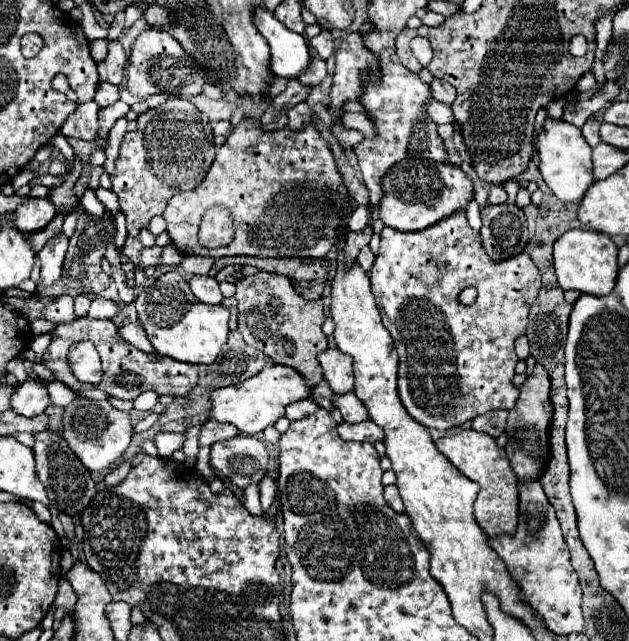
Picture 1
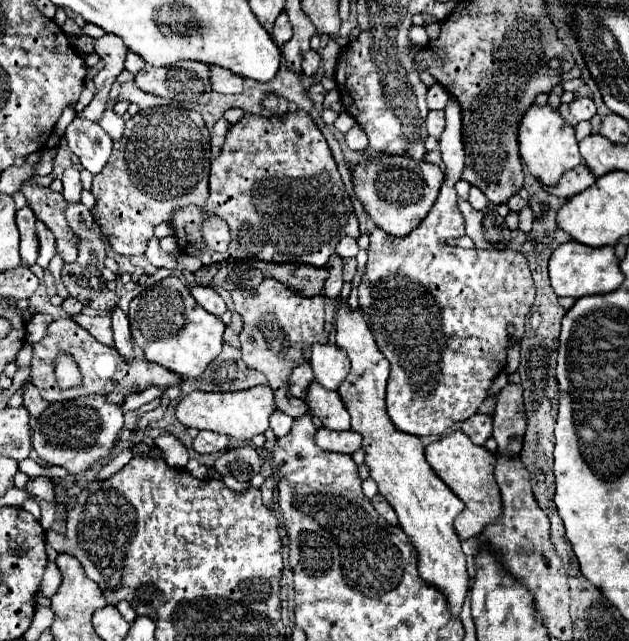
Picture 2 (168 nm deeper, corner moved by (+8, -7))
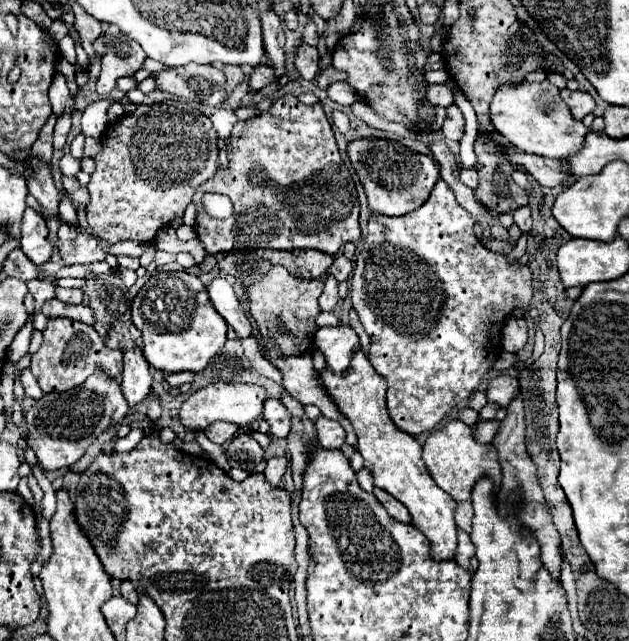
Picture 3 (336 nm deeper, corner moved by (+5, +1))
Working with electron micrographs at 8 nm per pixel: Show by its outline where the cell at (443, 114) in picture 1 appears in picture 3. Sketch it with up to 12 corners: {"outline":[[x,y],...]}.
{"outline":[[449,105],[441,133],[451,141],[463,137],[465,117]]}

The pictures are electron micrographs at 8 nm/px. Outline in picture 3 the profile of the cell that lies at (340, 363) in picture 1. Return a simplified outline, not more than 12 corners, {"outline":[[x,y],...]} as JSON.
{"outline":[[321,327],[313,341],[333,373],[361,347],[351,327]]}

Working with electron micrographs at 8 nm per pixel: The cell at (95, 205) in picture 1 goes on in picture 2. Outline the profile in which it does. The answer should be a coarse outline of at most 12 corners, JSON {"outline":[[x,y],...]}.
{"outline":[[66,169],[60,177],[62,195],[78,203],[82,193],[80,171]]}

